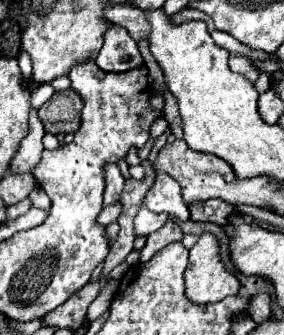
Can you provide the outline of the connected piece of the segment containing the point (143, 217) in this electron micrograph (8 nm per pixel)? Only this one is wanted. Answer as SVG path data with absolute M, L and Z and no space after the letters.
M140 208L136 220L134 220L134 230L138 236L148 236L156 230L160 230L168 220L168 214L154 214L148 208Z

